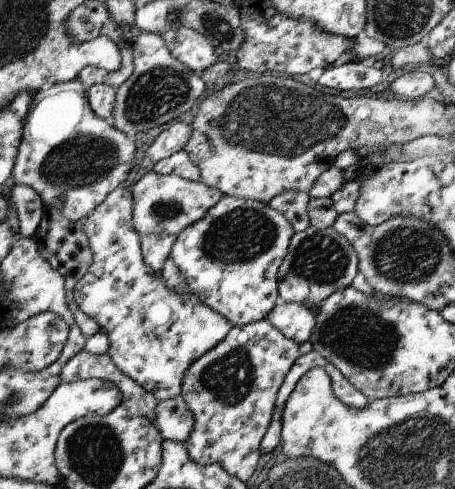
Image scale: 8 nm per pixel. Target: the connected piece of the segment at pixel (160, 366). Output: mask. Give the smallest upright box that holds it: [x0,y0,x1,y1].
[71,188,232,401]

